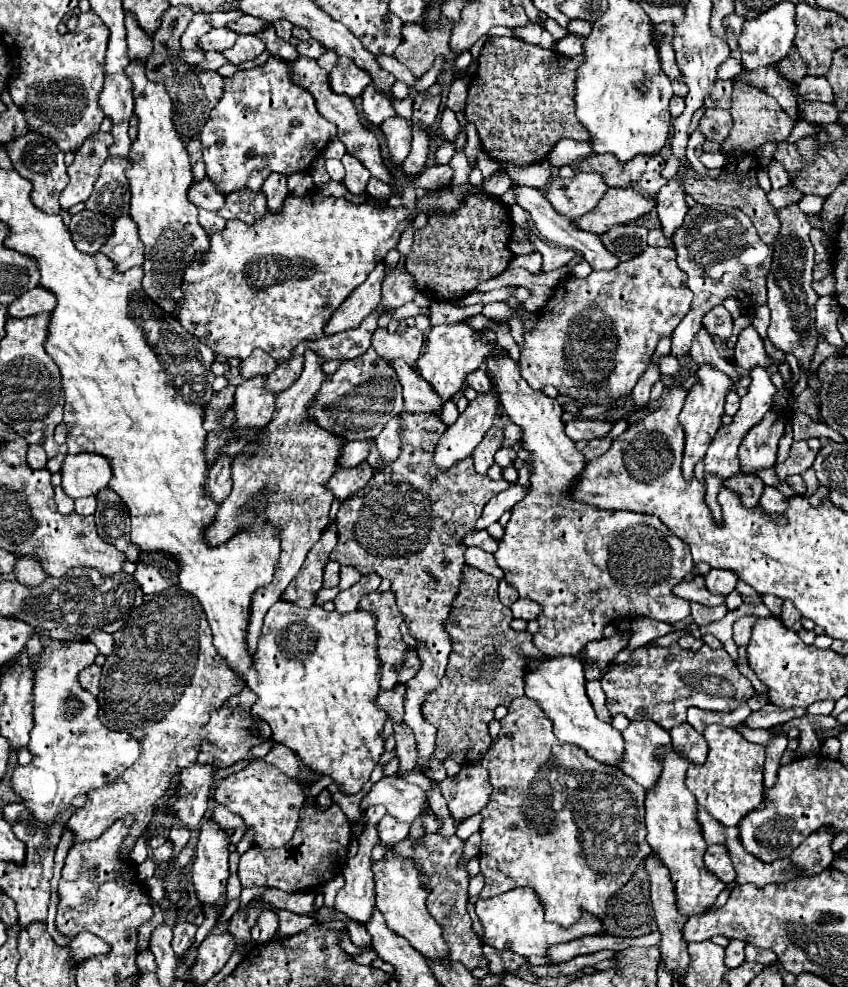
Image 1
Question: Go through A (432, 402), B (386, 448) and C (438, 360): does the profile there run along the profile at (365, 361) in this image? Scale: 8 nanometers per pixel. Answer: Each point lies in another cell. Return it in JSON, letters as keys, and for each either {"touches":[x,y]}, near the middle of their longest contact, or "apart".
{"A":{"touches":[400,384]},"B":{"touches":[385,424]},"C":"apart"}

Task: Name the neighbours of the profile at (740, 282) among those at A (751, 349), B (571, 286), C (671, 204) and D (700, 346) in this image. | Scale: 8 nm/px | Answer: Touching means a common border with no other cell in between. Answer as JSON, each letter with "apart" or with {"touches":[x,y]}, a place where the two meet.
{"A":"apart","B":{"touches":[686,284]},"C":{"touches":[680,225]},"D":{"touches":[692,340]}}

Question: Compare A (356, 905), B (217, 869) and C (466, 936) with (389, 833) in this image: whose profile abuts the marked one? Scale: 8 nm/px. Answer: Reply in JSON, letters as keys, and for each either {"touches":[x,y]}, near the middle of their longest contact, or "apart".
{"A":{"touches":[376,827]},"B":"apart","C":{"touches":[400,841]}}

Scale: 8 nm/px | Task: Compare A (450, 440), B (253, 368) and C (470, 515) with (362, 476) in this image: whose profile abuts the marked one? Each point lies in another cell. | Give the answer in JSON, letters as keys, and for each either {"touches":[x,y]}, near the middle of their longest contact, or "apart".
{"A":"apart","B":"apart","C":{"touches":[361,488]}}

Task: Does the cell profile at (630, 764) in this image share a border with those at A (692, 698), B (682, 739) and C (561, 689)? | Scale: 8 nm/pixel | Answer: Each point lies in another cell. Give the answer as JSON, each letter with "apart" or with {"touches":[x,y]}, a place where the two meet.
{"A":{"touches":[652,721]},"B":{"touches":[670,738]},"C":{"touches":[623,749]}}

